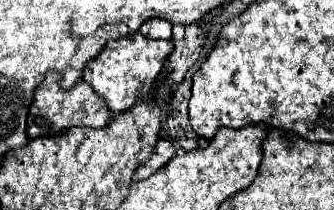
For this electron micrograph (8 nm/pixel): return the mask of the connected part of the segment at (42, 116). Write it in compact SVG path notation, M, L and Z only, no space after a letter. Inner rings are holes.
M51 80L35 88L35 96L29 106L29 116L27 116L27 134L29 138L37 138L37 136L57 136L71 126L103 128L109 122L109 118L111 118L111 112L105 100L101 100L101 96L97 96L93 88L83 84L81 80L69 90L63 90L57 82Z

